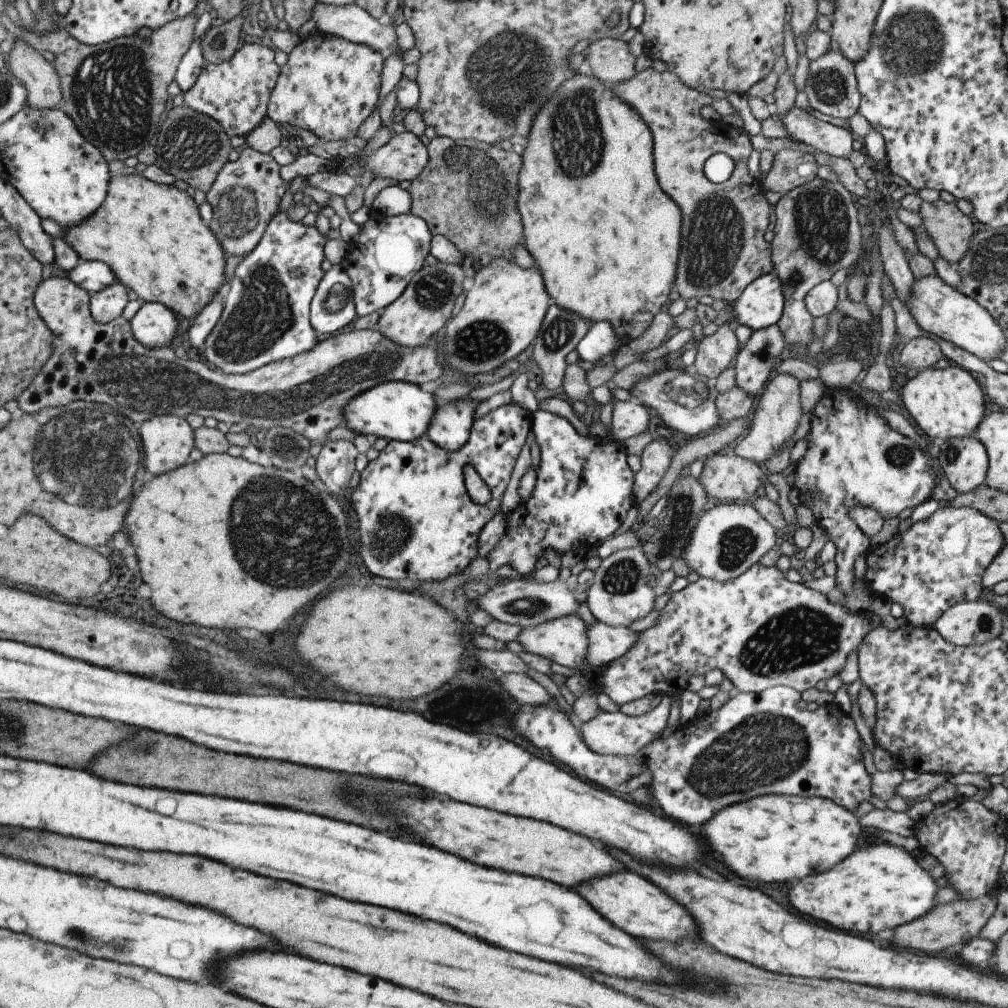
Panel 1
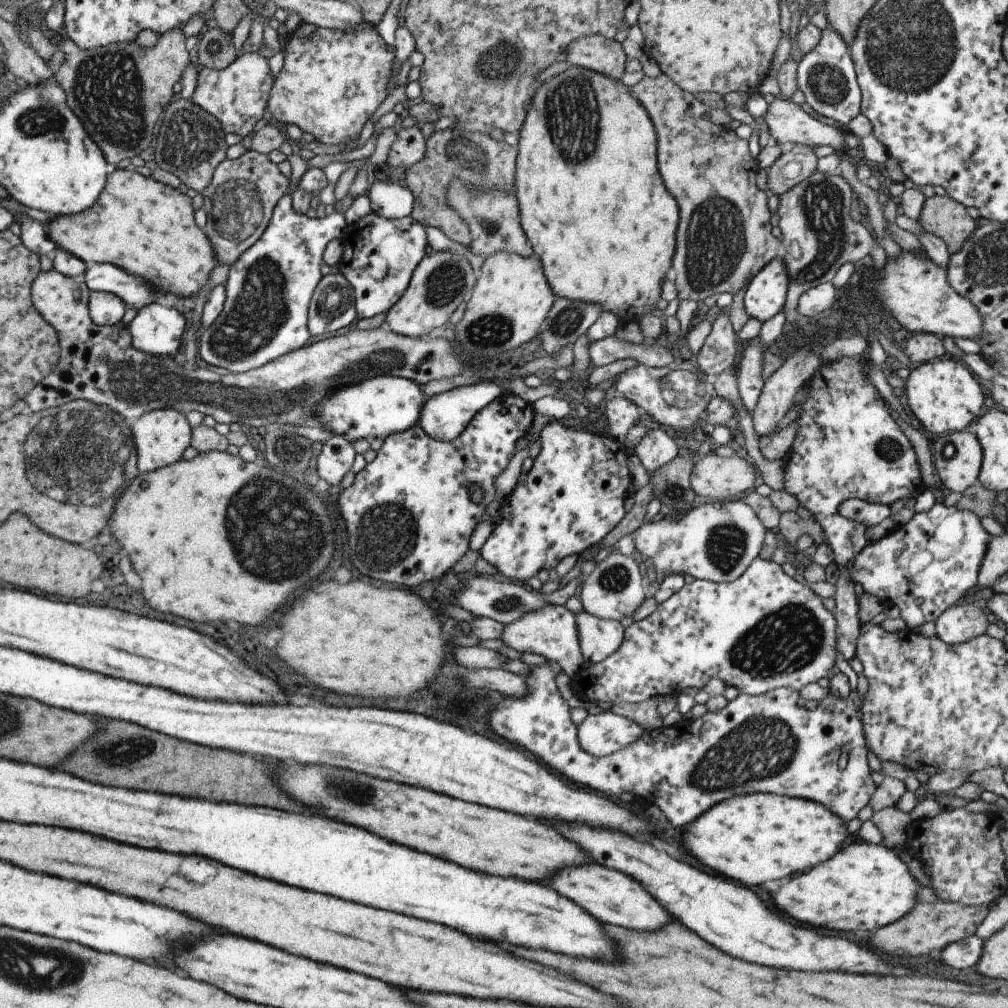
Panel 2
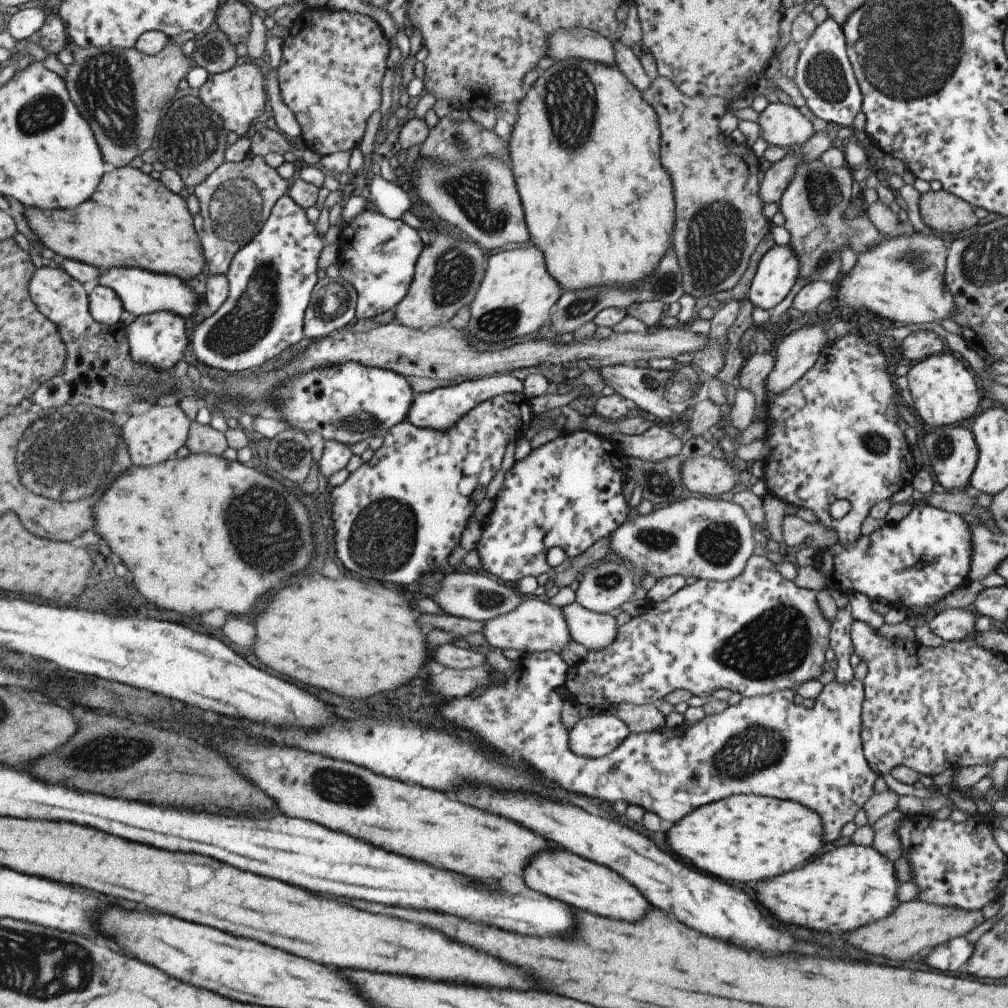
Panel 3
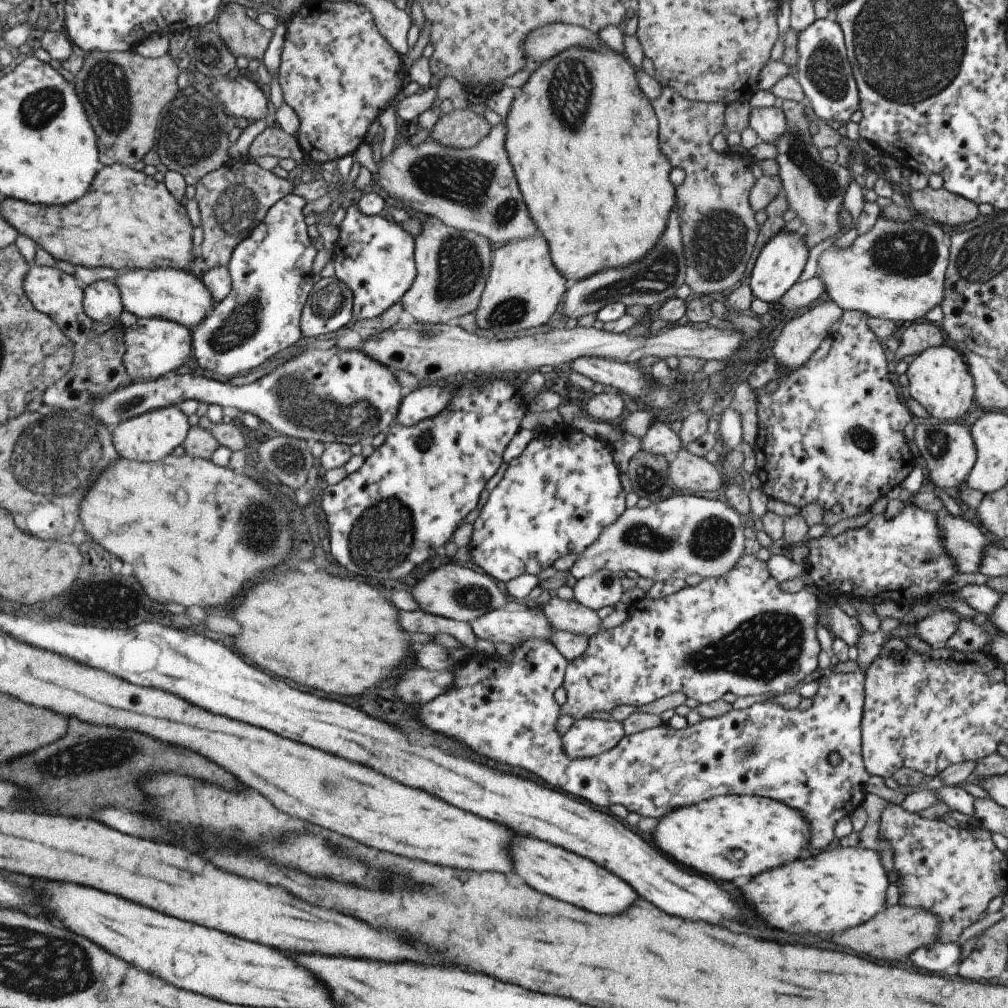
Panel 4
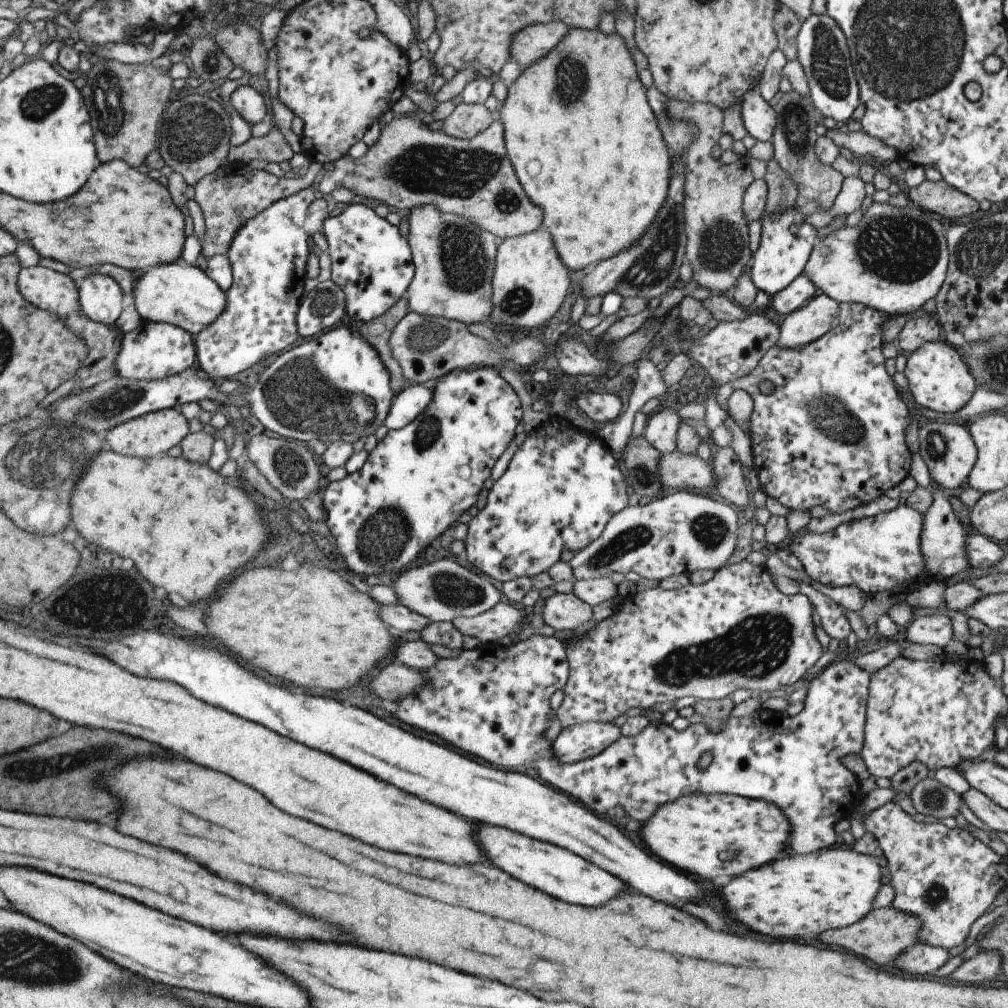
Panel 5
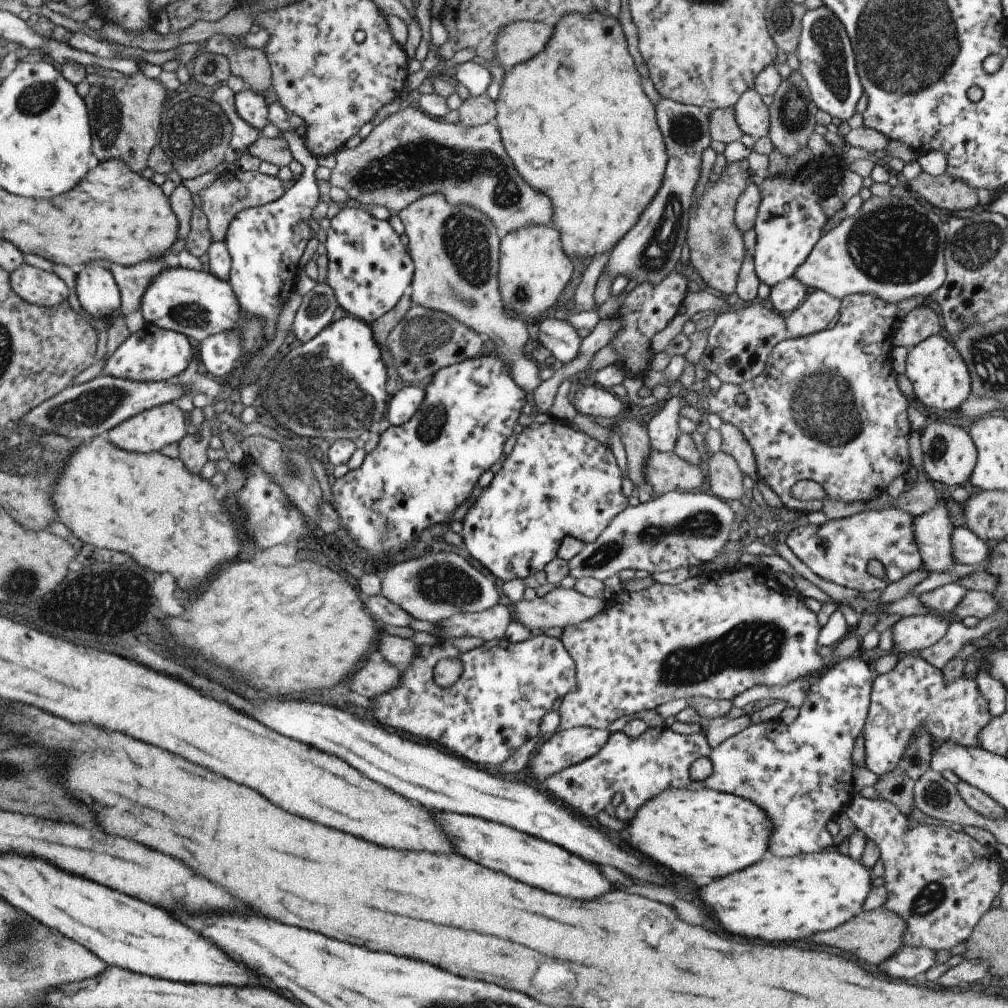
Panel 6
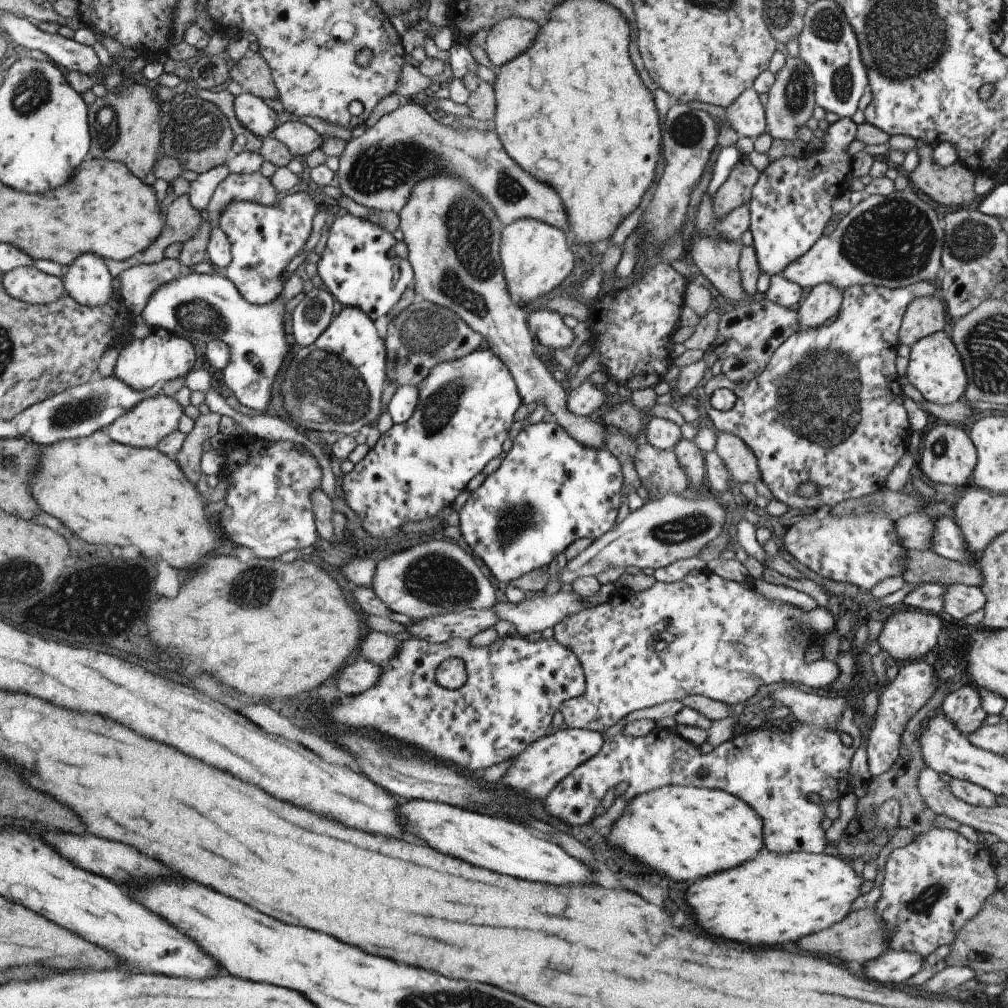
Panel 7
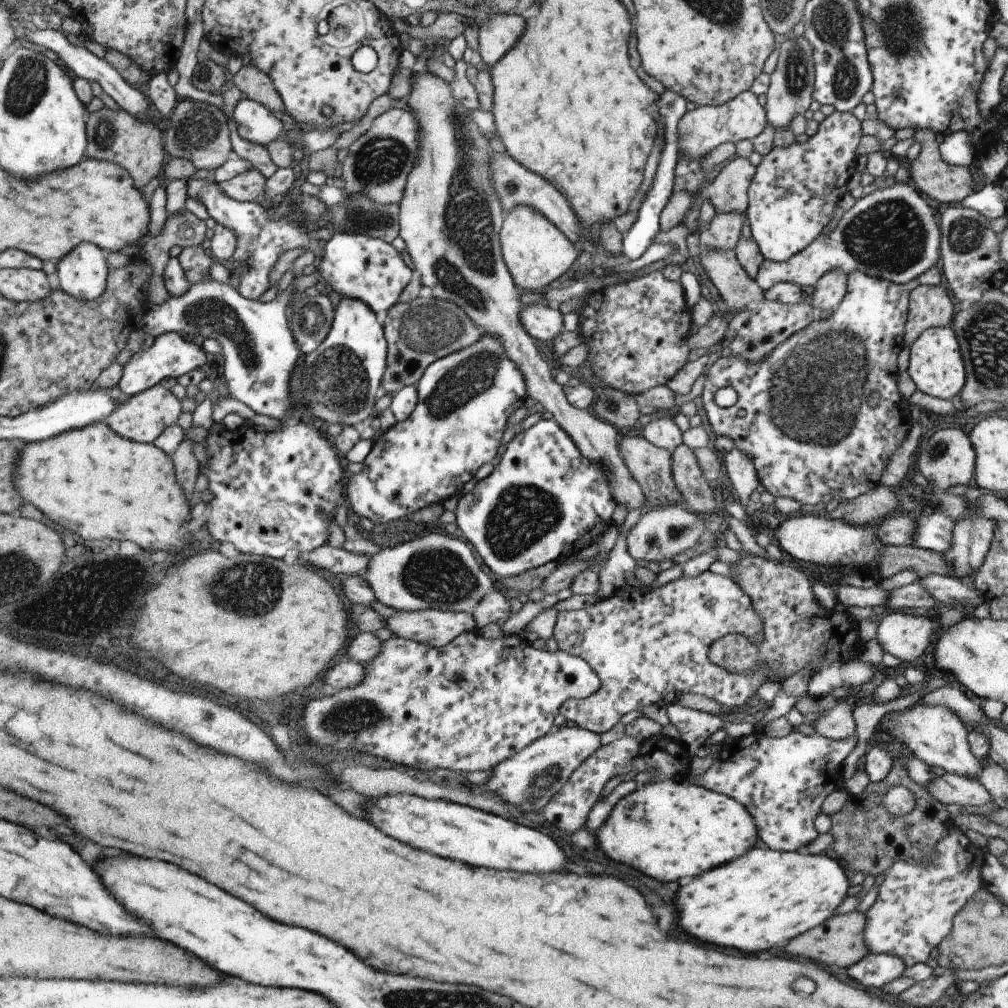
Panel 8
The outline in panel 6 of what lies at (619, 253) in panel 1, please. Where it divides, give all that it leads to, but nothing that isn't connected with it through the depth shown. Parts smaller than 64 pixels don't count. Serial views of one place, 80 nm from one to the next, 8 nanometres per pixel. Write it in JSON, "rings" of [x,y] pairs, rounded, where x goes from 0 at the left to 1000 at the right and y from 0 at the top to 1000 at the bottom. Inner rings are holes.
{"rings":[[[589,10],[584,12],[582,16],[578,16],[574,12],[561,14],[550,25],[541,48],[531,54],[529,58],[511,63],[508,70],[499,75],[499,83],[497,83],[495,93],[490,101],[492,115],[489,122],[495,129],[499,148],[513,169],[513,173],[517,175],[521,183],[525,183],[525,187],[529,190],[537,190],[537,194],[541,194],[547,200],[545,224],[553,228],[557,248],[564,258],[582,258],[588,256],[589,253],[604,249],[606,244],[610,246],[611,240],[619,235],[618,232],[623,231],[634,220],[636,210],[642,208],[642,202],[648,200],[648,194],[652,194],[652,188],[656,187],[656,179],[658,179],[660,171],[661,150],[658,135],[650,119],[648,103],[638,92],[636,79],[628,64],[628,60],[622,52],[621,40],[616,31],[615,23],[608,16],[598,16]]]}

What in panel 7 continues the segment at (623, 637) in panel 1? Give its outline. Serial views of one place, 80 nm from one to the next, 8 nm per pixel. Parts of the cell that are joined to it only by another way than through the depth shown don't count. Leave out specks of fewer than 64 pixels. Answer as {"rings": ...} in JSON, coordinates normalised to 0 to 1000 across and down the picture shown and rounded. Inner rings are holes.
{"rings":[[[569,586],[567,587],[553,587],[549,591],[531,591],[527,595],[519,595],[515,599],[505,597],[491,597],[486,605],[491,605],[493,613],[502,615],[509,619],[514,632],[521,632],[524,629],[531,629],[531,627],[539,627],[542,623],[549,623],[551,619],[555,619],[557,615],[561,615],[563,611],[578,605],[578,603],[586,603],[580,601],[576,597],[576,591],[572,591]]]}

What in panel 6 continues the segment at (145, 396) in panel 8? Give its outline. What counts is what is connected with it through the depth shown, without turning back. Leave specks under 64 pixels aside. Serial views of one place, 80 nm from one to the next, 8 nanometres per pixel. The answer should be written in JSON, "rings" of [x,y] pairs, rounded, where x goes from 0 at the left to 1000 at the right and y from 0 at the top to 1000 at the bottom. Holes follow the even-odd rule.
{"rings":[[[173,400],[158,401],[158,403],[142,407],[140,411],[130,413],[130,415],[126,415],[123,419],[111,424],[104,431],[104,434],[108,440],[112,440],[118,446],[137,448],[138,450],[159,449],[162,443],[171,439],[177,439],[183,435],[186,417]]]}

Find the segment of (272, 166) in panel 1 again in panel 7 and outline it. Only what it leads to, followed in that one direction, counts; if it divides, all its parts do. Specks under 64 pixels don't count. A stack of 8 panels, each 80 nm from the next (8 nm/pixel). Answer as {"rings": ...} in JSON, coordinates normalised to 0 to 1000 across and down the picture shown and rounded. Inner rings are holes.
{"rings":[[[256,170],[249,173],[227,173],[211,188],[203,209],[209,224],[216,224],[217,214],[227,200],[251,200],[255,203],[273,201],[275,190],[269,185],[268,177]]]}

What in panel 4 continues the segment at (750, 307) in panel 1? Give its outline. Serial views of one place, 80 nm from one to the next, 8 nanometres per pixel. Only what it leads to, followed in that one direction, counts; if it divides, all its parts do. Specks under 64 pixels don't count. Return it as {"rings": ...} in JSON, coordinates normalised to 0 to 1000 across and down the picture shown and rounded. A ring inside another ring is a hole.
{"rings":[[[775,227],[769,230],[755,246],[741,278],[747,297],[751,296],[751,298],[769,305],[779,290],[782,290],[793,276],[801,256],[801,244],[799,244],[799,238],[794,230],[777,230]]]}

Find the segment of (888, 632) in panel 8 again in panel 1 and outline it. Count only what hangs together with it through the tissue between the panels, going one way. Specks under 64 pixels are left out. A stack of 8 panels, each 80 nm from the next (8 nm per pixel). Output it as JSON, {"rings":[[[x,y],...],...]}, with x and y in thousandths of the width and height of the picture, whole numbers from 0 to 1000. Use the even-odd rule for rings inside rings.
{"rings":[[[976,595],[953,596],[938,603],[924,623],[947,641],[975,639],[995,624],[991,606]]]}

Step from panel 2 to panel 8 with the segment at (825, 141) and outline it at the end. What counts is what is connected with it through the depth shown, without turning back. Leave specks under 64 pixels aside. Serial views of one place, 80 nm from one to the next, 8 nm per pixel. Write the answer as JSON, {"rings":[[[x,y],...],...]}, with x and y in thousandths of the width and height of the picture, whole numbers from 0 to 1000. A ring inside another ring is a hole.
{"rings":[[[743,89],[730,93],[726,98],[714,104],[695,104],[675,117],[671,124],[673,153],[683,158],[695,158],[704,149],[716,141],[731,141],[746,138],[761,124],[758,106],[753,104],[751,96]]]}

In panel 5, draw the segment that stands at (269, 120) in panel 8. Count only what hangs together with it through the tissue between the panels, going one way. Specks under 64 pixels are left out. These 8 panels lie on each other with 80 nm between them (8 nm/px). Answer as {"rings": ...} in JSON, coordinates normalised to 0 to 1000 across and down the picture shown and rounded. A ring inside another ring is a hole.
{"rings":[[[237,85],[227,93],[229,107],[247,125],[266,116],[267,106],[250,86]]]}

